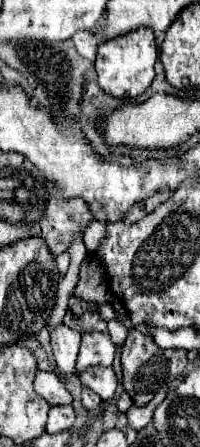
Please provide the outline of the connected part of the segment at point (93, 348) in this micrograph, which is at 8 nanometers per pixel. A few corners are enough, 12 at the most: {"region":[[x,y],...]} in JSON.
{"region":[[82,334],[76,374],[112,366],[116,350],[108,334]]}

